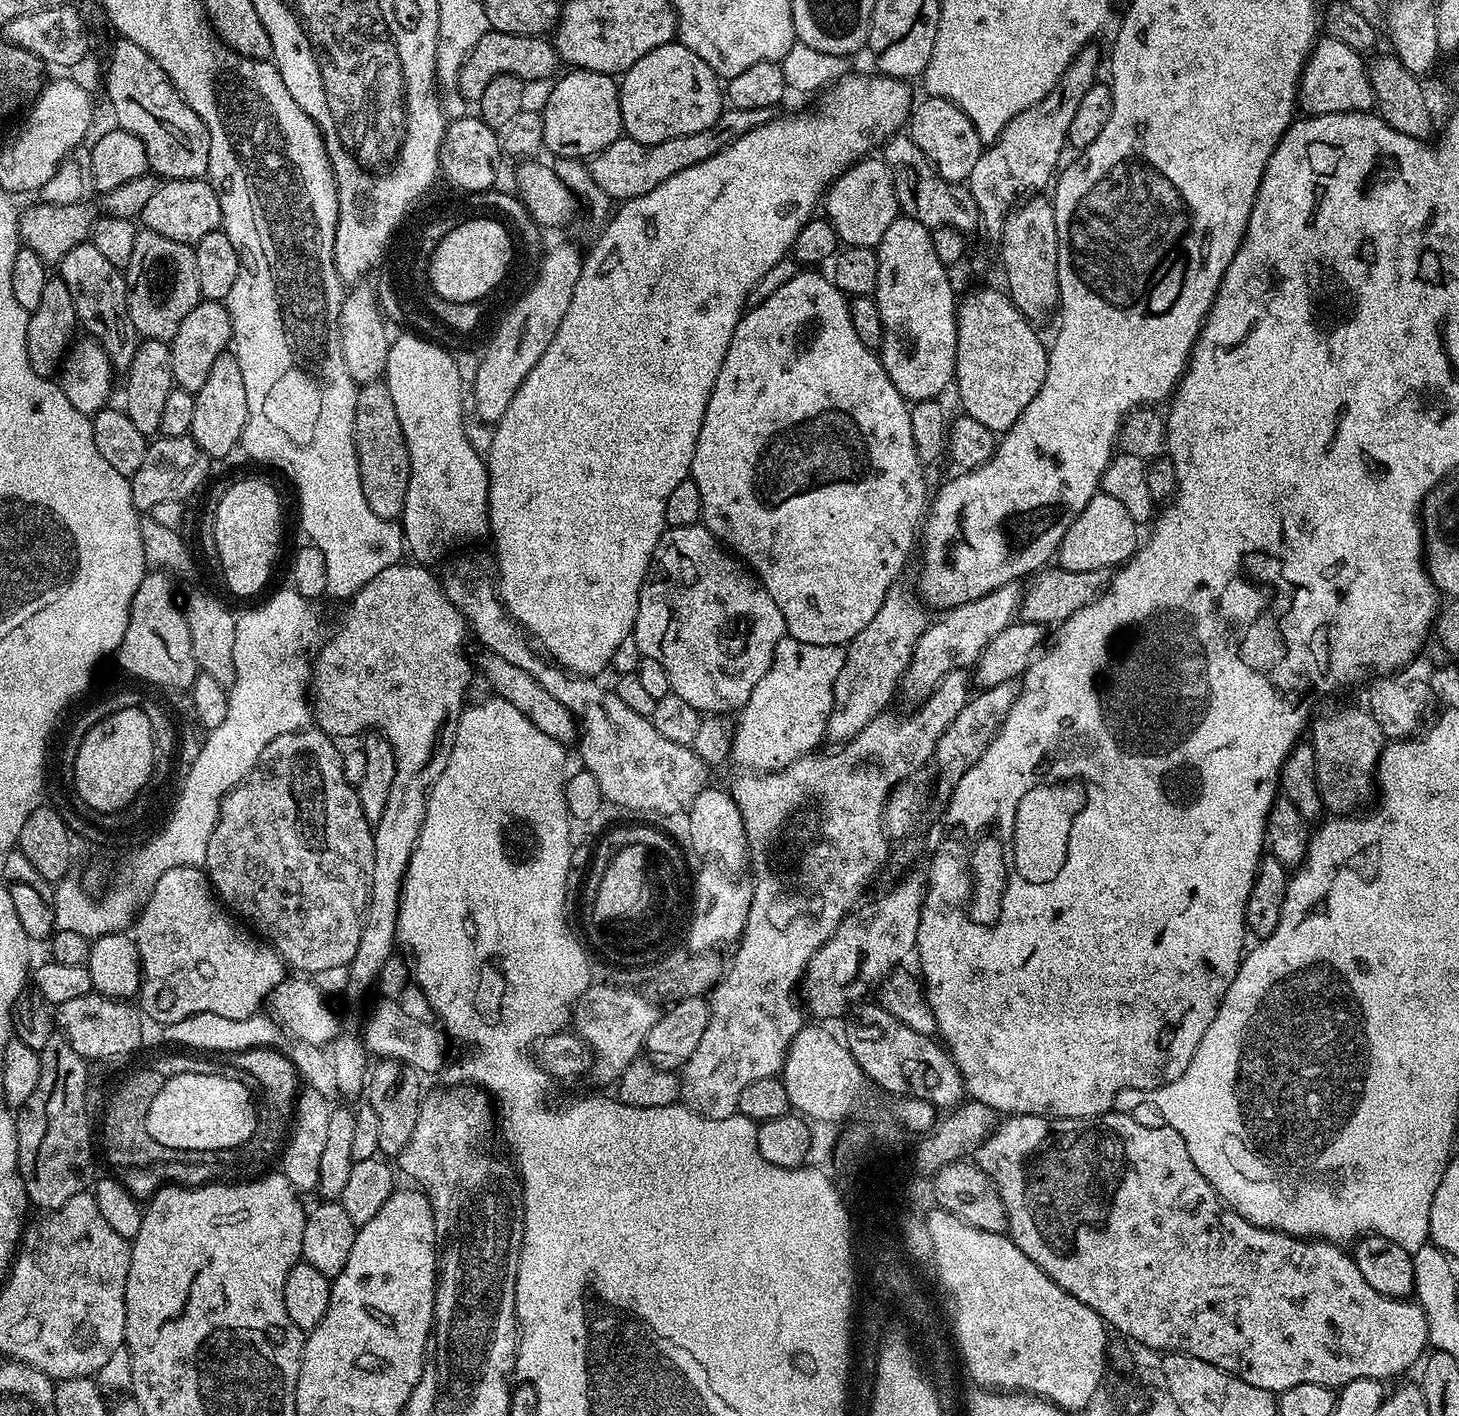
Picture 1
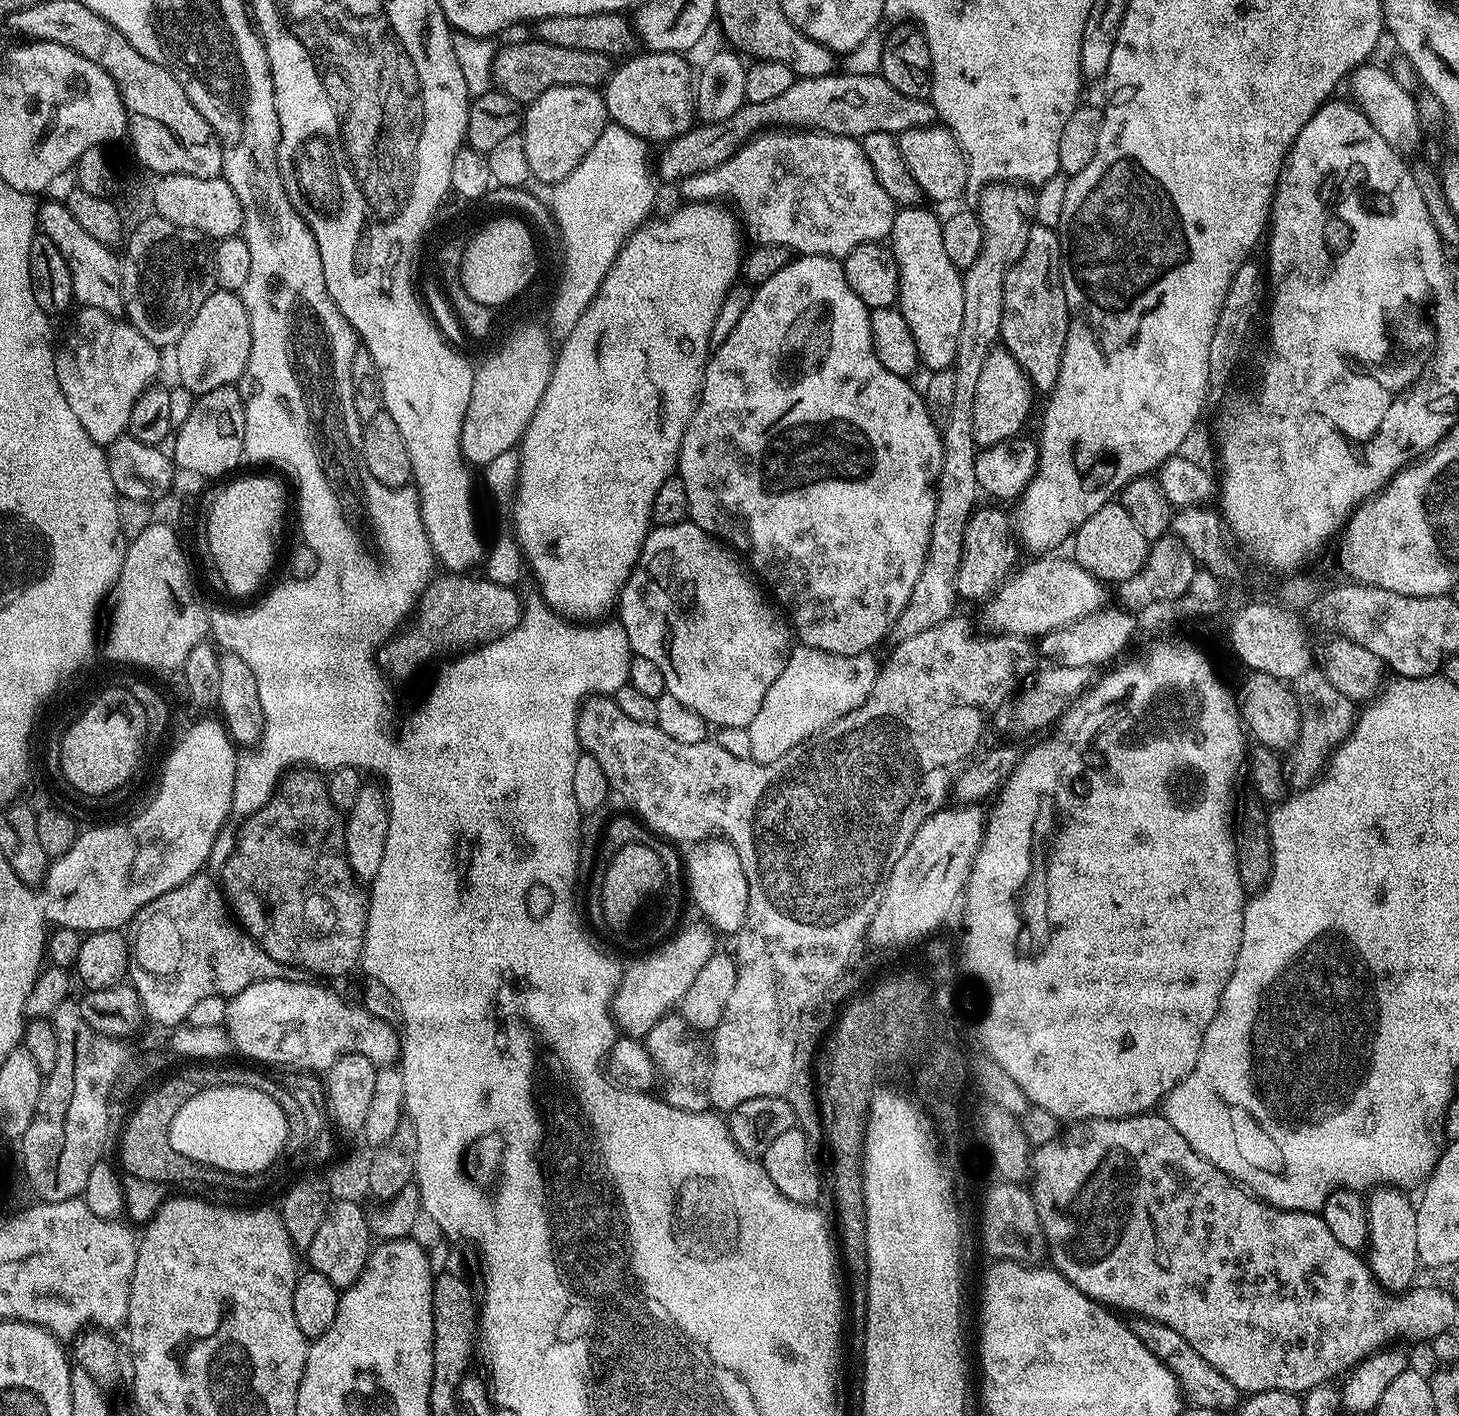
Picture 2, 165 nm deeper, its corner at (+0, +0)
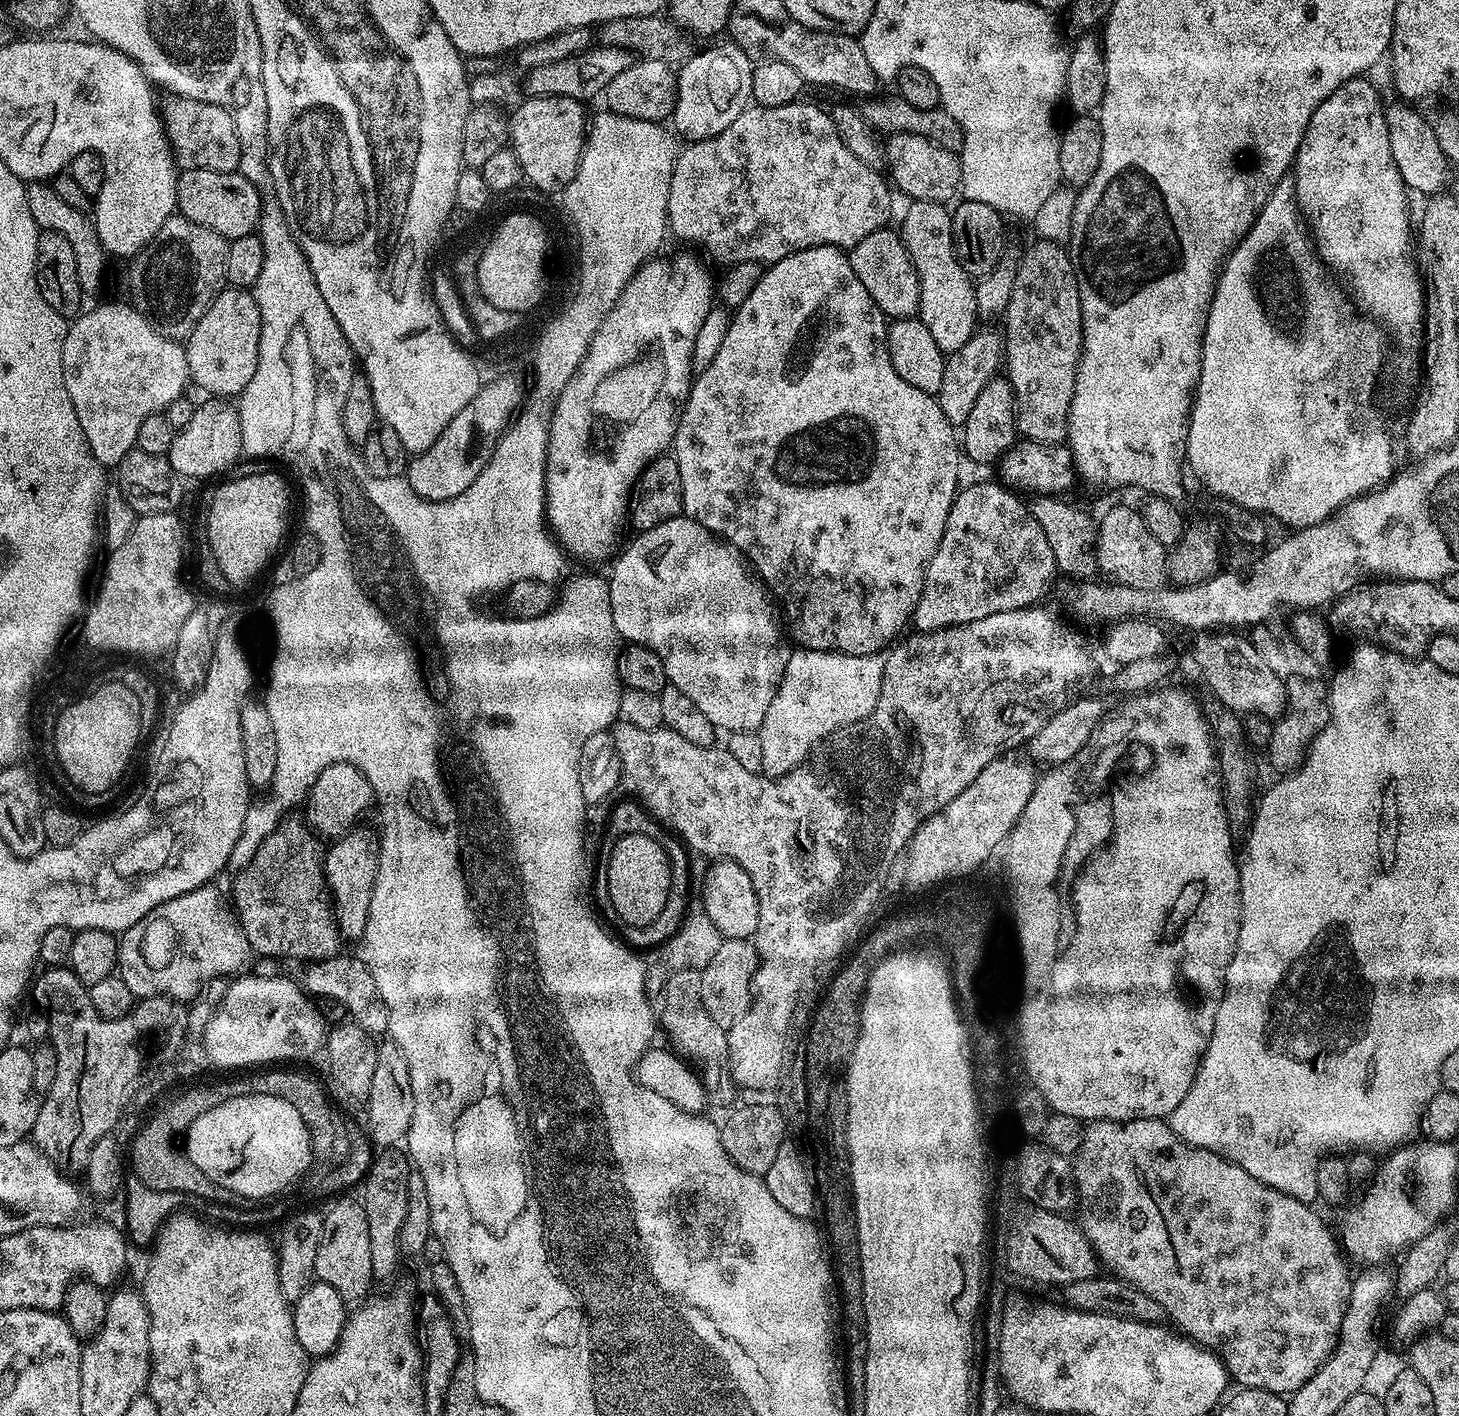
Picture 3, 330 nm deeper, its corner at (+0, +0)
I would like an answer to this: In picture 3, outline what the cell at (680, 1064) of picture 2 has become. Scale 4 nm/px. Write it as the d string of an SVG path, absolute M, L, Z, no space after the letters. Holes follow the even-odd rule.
M681 967L664 984L664 1012L662 1008L662 1028L672 1035L672 1040L681 1048L681 1053L689 1052L696 1060L709 1064L712 1069L703 1073L702 1079L708 1089L708 1098L713 1105L731 1105L737 1089L734 1087L732 1072L727 1065L728 1056L728 1032L714 1018L710 1016L710 1010L704 1005L702 998L701 973L695 967ZM681 971L681 972L678 972ZM684 1051L684 1052L683 1052ZM722 1064L722 1068L716 1068ZM733 1088L733 1089L732 1089ZM736 1091L736 1092L735 1092Z

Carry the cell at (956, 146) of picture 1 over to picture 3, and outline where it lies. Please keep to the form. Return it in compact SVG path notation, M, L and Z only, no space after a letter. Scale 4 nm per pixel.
M894 132L886 140L886 169L895 191L908 196L909 201L913 200L938 200L948 202L948 199L954 197L960 190L960 158L959 155L942 146L938 146L933 140L922 138L918 134L909 132Z

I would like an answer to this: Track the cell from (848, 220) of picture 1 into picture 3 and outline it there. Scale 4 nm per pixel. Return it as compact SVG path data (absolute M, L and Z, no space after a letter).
M804 103L773 108L749 106L717 136L685 143L677 151L670 178L668 226L671 235L701 248L719 266L747 260L771 266L791 252L823 244L850 250L862 242L866 234L885 227L892 212L893 193L889 181L846 147L825 109L823 112L816 104Z

